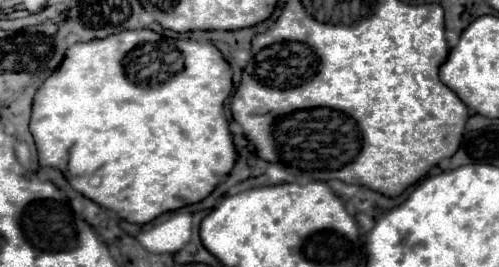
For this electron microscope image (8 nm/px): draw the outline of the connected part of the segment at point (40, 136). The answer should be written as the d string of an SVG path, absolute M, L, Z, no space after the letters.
M133 30L133 32L119 32L117 36L107 36L105 40L91 40L85 44L73 44L69 52L65 52L63 64L45 80L45 84L37 90L35 102L33 102L33 114L31 114L31 132L39 150L39 162L45 166L55 166L63 172L67 182L81 192L83 196L91 198L103 208L113 210L123 220L131 224L149 224L163 212L179 210L187 204L195 204L205 200L221 180L229 176L237 162L237 150L233 144L233 136L229 132L229 122L223 112L223 102L233 90L233 72L225 56L215 48L207 46L203 42L193 40L175 40L165 38L153 30Z

